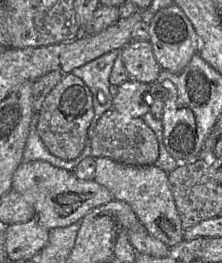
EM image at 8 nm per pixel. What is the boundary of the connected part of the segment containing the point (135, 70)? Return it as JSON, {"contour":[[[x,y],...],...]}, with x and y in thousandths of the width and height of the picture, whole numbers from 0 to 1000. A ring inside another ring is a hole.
{"contour":[[[590,156],[545,186],[541,217],[572,274],[572,308],[680,323],[730,266],[671,156]]]}

